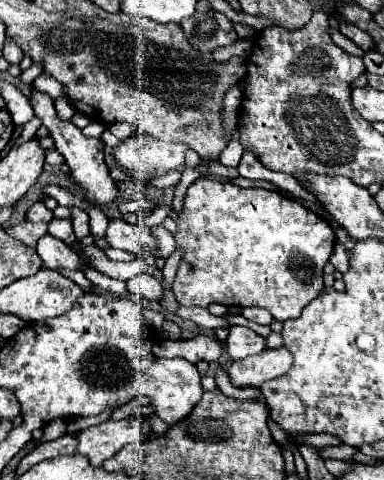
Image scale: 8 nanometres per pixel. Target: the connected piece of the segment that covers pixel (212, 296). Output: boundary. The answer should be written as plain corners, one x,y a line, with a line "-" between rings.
197,179
193,185
189,185
183,199
183,209
175,223
175,243
177,249
183,251
183,259
173,281
173,293
179,305
207,307
211,303
221,303
227,307
263,307
271,311
277,321
287,321
299,317
303,307
323,291
323,267
333,253
335,233
321,215
305,209
277,191
257,187
243,189
213,179

